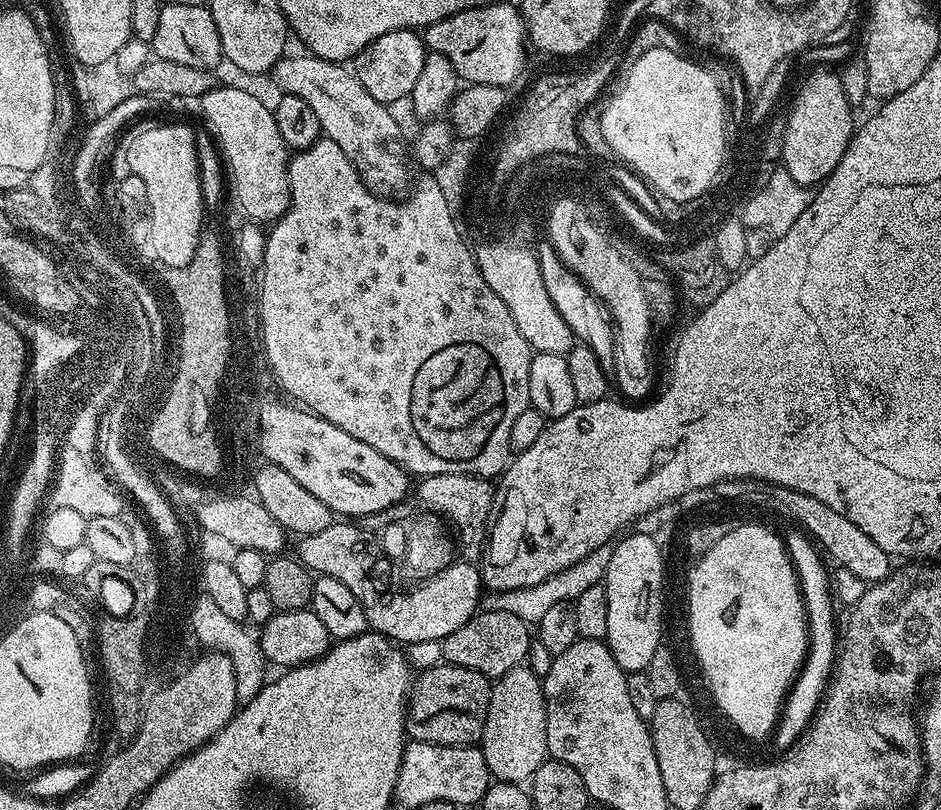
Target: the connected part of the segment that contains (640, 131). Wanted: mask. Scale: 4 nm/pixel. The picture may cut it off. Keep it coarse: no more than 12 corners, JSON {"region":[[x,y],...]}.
{"region":[[670,50],[631,61],[605,145],[665,201],[720,164],[712,72]]}

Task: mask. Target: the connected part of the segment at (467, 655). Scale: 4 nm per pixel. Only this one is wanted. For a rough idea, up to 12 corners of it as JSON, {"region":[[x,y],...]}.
{"region":[[480,610],[443,640],[449,664],[499,678],[527,661],[518,614]]}

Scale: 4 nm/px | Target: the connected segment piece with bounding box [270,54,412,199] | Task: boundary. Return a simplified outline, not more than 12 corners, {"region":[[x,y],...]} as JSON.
{"region":[[286,54],[279,91],[314,109],[321,133],[375,196],[403,197],[405,162],[386,146],[393,111],[351,67]]}

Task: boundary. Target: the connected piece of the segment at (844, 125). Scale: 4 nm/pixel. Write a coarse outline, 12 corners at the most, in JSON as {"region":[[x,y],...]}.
{"region":[[835,71],[792,100],[782,167],[812,190],[851,145],[854,105]]}

